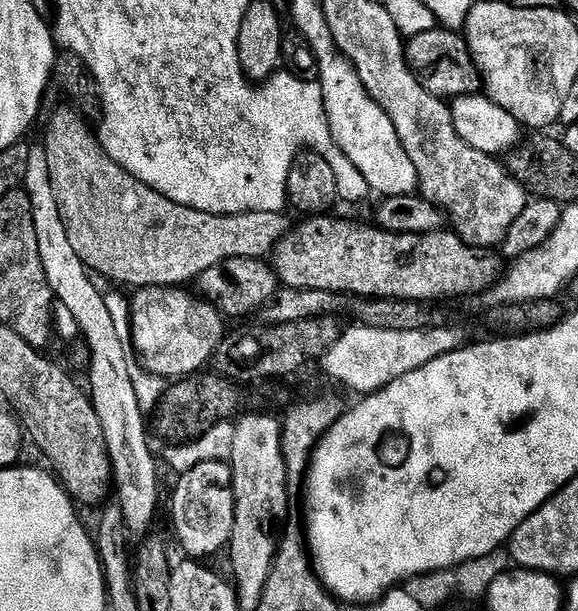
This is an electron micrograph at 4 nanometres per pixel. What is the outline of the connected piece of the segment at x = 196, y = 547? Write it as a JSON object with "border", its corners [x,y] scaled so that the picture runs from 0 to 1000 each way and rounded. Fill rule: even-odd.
{"border":[[[379,753],[358,755],[313,776],[308,786],[294,827],[301,876],[324,913],[353,918],[349,915],[389,900],[401,879],[405,810],[400,763]]]}

